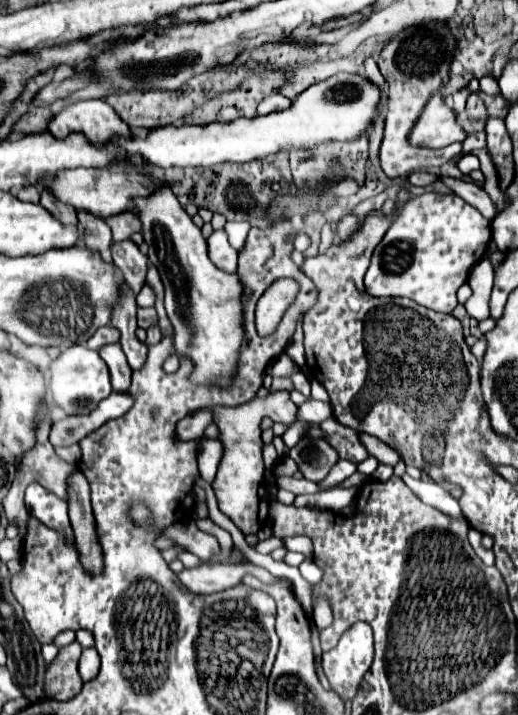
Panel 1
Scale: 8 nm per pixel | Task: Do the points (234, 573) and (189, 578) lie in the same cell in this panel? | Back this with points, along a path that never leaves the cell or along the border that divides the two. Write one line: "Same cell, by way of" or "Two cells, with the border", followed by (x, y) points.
Same cell, by way of (211, 576)

